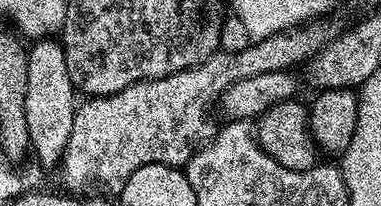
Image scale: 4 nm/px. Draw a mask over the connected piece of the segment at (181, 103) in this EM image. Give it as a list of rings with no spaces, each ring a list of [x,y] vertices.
[[[318,21],[304,23],[297,29],[281,31],[266,39],[251,42],[239,52],[219,49],[203,61],[201,67],[172,73],[163,79],[146,79],[143,83],[134,83],[114,95],[99,95],[82,101],[86,103],[79,102],[72,121],[72,137],[68,137],[66,153],[60,164],[60,172],[62,171],[63,177],[66,178],[67,185],[86,187],[89,183],[98,181],[108,187],[121,189],[128,177],[132,177],[132,173],[136,173],[136,169],[144,165],[163,163],[169,167],[181,168],[189,163],[190,158],[206,146],[208,141],[213,140],[216,134],[216,126],[214,127],[213,121],[210,120],[210,106],[213,108],[219,102],[219,96],[225,88],[242,78],[273,71],[290,71],[294,66],[303,64],[302,55],[310,59],[328,42],[326,31],[320,24]]]

